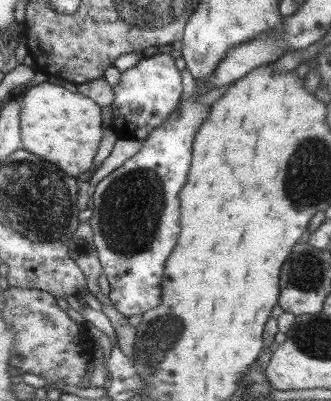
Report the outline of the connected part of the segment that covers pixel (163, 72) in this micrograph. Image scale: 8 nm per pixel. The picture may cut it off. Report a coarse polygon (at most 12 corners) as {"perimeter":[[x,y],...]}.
{"perimeter":[[169,53],[142,58],[112,90],[111,131],[143,142],[177,109]]}

